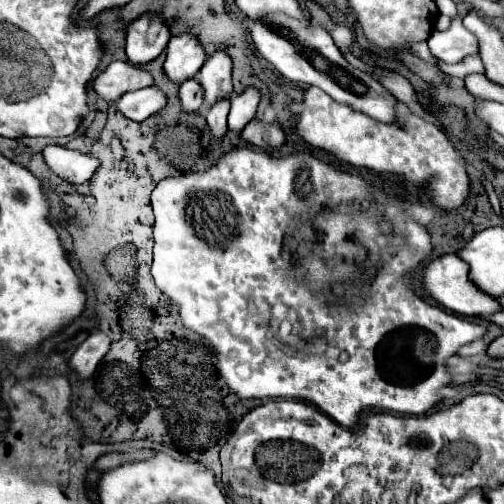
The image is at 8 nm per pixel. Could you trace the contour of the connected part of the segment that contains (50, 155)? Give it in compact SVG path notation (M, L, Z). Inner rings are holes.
M47 145L45 151L45 163L65 181L69 183L87 183L95 171L99 169L99 159L93 155L85 155L61 145Z

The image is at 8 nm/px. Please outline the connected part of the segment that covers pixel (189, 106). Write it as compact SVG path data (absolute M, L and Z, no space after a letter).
M195 77L183 81L183 85L179 89L179 99L181 99L181 105L187 113L201 109L203 107L203 87L201 87L201 83Z

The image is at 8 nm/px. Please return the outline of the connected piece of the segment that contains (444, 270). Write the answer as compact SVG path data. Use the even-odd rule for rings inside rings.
M443 255L435 261L429 263L429 267L423 273L423 287L425 291L441 305L445 305L449 311L455 311L459 315L493 315L499 311L499 301L491 295L487 295L483 289L479 289L471 279L469 279L469 265L459 259L457 255Z

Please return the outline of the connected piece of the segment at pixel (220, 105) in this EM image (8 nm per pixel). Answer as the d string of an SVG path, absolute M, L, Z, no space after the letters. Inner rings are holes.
M225 97L225 99L215 101L211 105L209 113L207 113L207 123L209 123L211 135L215 139L221 139L227 133L227 115L229 115L229 109L231 109L231 97Z

